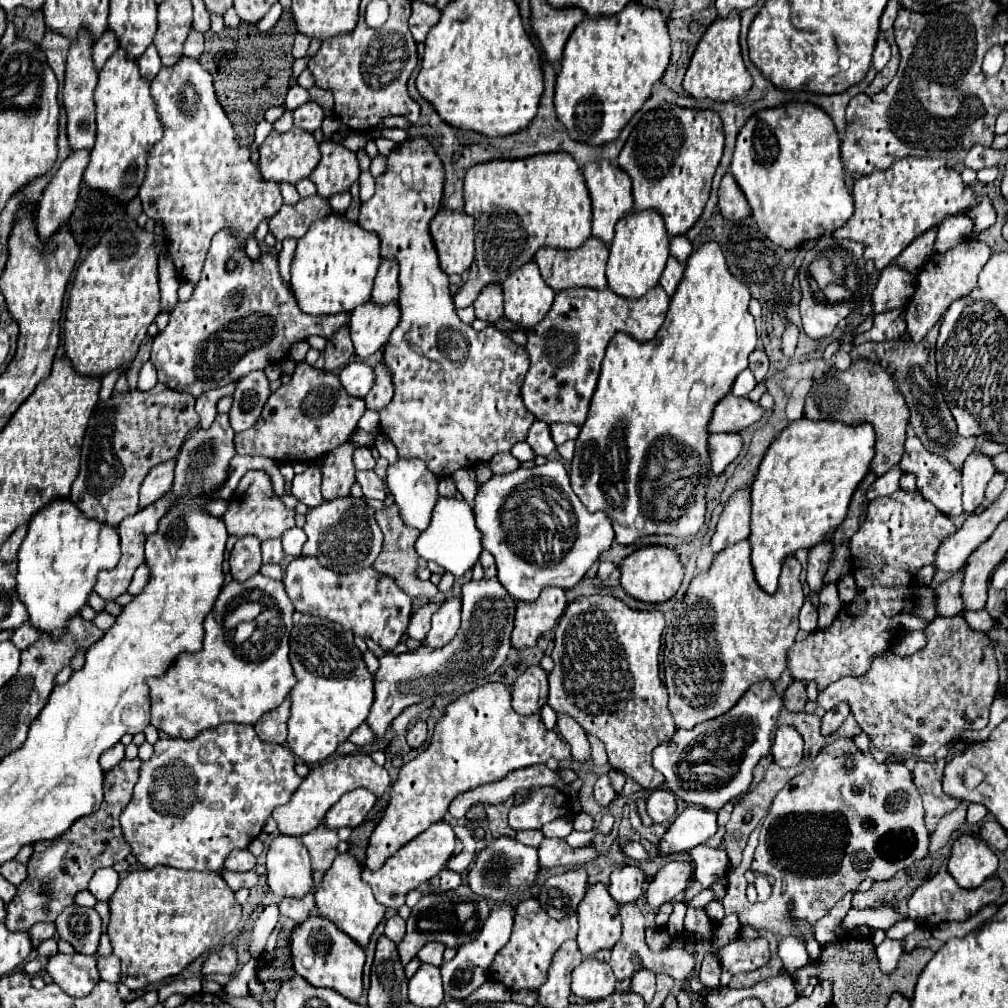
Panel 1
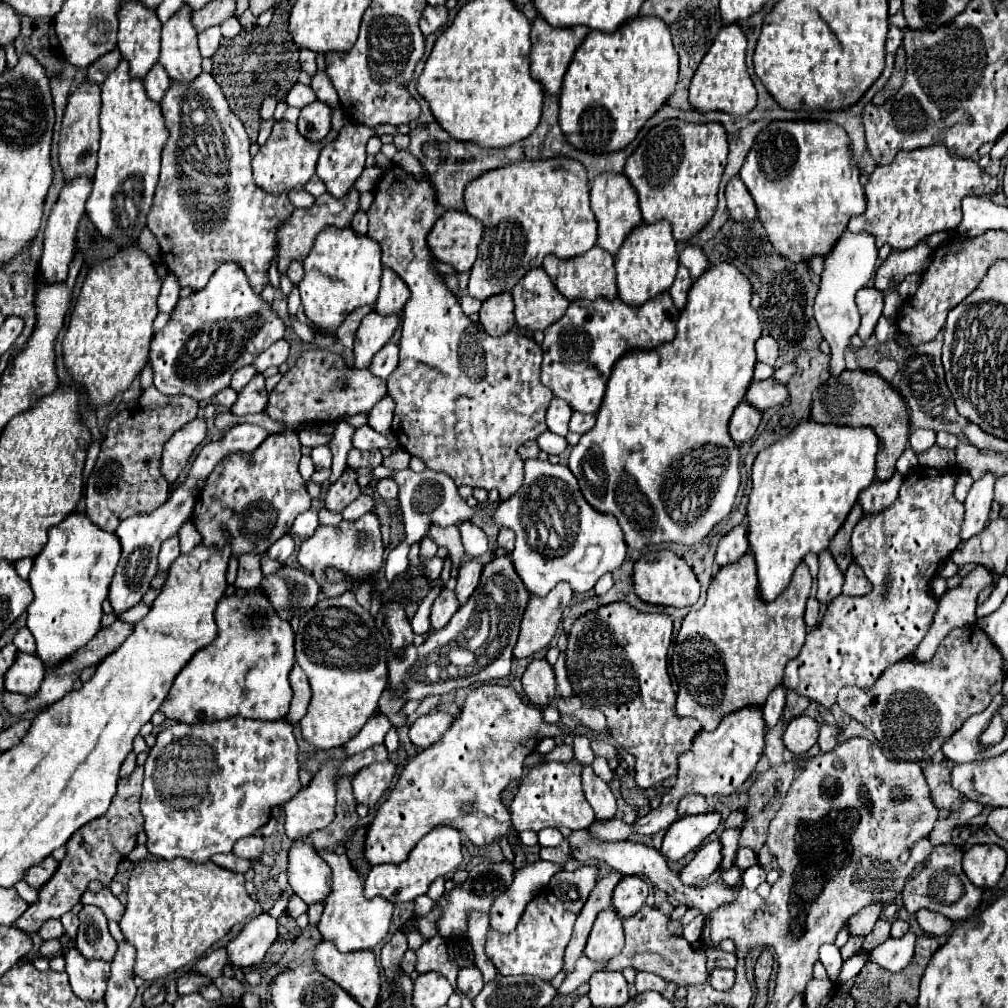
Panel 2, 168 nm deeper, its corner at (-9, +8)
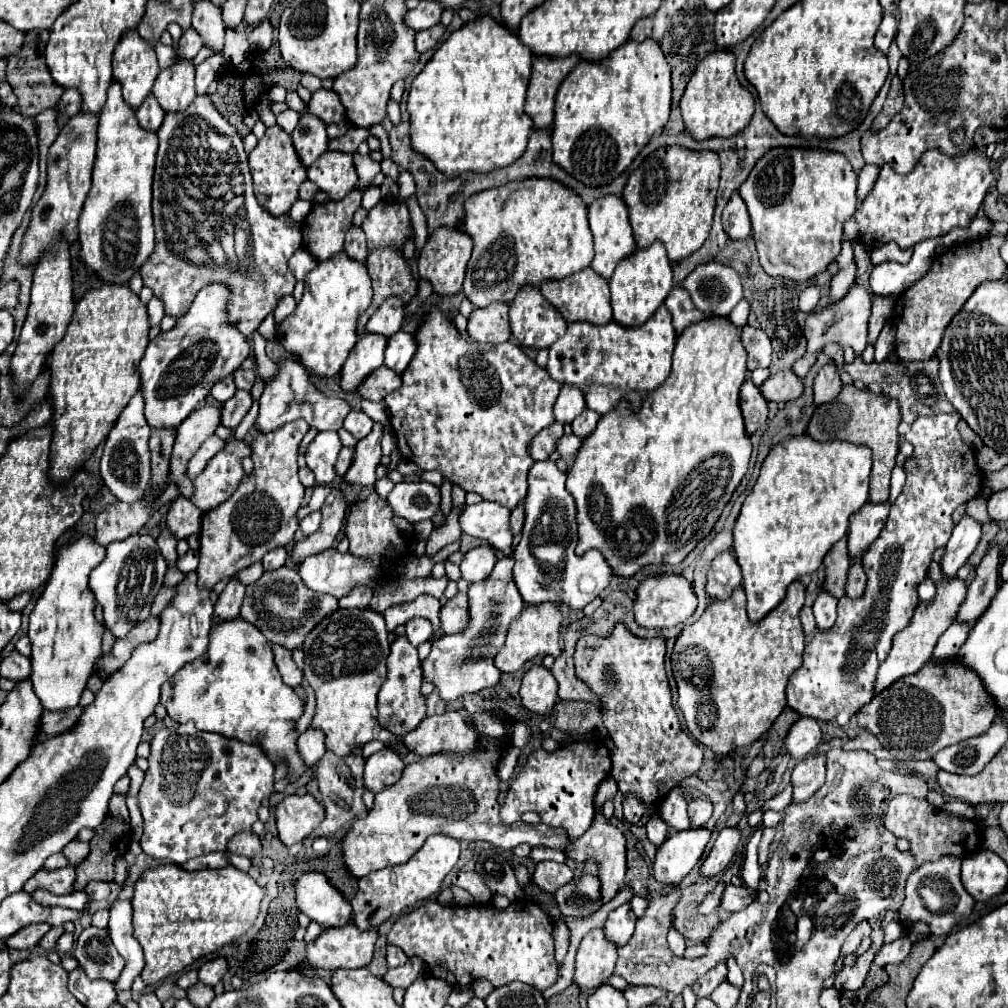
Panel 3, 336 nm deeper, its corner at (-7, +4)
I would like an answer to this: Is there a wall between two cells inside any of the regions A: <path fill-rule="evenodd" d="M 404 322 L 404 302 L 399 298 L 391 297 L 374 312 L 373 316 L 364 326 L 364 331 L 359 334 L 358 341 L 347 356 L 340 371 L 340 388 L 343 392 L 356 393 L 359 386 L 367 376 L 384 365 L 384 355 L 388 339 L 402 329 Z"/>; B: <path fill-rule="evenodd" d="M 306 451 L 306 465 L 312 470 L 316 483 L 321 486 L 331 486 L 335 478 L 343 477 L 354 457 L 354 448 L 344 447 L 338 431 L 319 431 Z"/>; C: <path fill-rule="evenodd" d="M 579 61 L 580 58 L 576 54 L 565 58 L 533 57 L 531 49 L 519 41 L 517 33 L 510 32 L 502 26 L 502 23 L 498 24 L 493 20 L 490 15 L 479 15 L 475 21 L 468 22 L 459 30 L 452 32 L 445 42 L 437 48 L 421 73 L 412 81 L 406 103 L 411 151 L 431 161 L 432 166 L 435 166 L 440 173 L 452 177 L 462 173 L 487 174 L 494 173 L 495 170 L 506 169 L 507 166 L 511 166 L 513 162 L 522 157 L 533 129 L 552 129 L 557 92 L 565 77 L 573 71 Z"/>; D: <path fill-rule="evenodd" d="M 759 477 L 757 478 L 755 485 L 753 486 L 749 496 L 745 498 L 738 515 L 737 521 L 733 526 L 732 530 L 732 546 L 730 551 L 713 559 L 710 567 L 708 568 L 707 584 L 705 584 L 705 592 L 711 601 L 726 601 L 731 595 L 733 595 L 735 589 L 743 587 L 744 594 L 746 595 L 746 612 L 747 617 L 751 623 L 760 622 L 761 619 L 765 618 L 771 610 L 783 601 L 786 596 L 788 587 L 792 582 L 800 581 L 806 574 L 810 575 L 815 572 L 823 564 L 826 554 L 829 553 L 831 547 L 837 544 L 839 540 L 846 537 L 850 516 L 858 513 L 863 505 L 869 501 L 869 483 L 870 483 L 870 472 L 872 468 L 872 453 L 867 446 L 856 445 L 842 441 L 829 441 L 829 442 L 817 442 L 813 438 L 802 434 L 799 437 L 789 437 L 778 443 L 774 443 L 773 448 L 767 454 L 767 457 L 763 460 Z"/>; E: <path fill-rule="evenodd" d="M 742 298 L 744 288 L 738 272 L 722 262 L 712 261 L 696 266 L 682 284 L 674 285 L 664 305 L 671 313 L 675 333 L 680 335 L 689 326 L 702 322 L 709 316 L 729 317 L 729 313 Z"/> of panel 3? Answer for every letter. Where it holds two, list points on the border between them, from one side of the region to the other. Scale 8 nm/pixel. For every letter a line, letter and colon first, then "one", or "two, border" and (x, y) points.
A: two, border (363, 332), (377, 333), (387, 339)
B: two, border (343, 446), (333, 462), (333, 470), (338, 476)
C: two, border (534, 57), (532, 59), (530, 78), (523, 106), (523, 110), (528, 115), (534, 128)
D: two, border (731, 550), (739, 567), (742, 586)
E: two, border (680, 285), (691, 301), (708, 316)

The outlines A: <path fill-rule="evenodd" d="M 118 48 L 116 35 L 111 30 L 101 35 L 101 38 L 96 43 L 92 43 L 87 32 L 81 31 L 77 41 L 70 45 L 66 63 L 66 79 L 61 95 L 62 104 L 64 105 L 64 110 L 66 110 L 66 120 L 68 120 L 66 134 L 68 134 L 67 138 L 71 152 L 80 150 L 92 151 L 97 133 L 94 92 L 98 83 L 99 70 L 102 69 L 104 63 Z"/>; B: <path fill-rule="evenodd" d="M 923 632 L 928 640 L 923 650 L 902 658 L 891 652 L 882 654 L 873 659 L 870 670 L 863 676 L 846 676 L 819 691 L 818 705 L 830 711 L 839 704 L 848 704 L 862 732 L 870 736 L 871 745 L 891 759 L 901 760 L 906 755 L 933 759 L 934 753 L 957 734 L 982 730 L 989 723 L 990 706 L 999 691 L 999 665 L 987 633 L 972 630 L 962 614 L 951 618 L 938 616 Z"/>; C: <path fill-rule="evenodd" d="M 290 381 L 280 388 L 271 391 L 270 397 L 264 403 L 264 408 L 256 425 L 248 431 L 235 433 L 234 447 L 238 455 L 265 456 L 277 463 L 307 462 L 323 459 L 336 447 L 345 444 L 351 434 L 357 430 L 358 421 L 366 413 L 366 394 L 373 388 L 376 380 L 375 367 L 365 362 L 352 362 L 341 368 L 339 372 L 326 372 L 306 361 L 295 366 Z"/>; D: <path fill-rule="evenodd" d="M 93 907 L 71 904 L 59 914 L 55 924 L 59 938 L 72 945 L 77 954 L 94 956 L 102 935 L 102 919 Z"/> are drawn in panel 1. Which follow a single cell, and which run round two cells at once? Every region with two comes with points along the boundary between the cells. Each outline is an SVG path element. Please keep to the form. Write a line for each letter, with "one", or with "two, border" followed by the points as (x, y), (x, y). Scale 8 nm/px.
A: two, border (93, 43), (91, 47), (91, 61), (98, 71)
B: one
C: two, border (338, 372), (340, 384), (352, 396), (362, 399)
D: one

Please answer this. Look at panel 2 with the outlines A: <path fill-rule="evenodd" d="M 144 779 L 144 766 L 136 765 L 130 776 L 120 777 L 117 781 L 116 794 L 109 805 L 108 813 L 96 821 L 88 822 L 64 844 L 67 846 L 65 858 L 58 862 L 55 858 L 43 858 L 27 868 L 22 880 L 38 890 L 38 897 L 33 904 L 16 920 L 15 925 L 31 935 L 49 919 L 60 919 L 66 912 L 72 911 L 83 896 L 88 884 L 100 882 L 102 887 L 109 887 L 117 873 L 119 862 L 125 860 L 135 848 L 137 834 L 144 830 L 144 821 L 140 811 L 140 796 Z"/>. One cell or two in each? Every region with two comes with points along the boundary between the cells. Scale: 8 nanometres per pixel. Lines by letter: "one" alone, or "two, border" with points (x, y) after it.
A: two, border (58, 862), (53, 873), (39, 887), (38, 891)

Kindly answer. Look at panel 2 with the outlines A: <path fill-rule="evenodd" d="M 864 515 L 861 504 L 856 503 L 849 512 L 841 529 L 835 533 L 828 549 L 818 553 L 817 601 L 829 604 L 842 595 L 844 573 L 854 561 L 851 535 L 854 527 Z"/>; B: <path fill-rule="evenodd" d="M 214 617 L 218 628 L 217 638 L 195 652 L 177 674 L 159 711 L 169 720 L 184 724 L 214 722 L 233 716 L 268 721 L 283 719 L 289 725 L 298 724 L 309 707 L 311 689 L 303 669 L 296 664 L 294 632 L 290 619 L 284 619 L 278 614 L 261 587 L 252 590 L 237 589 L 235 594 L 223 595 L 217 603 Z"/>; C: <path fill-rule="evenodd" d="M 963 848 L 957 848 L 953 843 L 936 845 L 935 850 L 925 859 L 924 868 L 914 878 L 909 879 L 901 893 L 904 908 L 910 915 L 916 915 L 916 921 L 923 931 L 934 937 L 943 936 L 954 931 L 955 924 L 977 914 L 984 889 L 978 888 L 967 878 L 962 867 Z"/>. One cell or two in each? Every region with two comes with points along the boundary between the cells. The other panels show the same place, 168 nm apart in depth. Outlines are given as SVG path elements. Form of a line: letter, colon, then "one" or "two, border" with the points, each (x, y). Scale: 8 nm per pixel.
A: two, border (828, 549), (836, 566), (843, 573)
B: two, border (295, 662), (288, 678), (292, 692), (291, 699), (288, 710), (283, 718)
C: two, border (916, 914), (919, 909), (930, 909), (948, 916), (955, 923)

